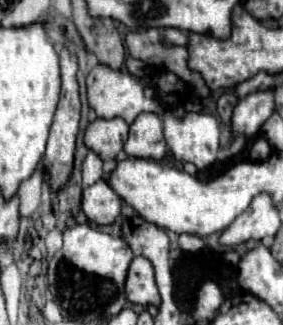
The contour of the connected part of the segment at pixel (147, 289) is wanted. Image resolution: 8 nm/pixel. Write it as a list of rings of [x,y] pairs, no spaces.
[[[135,256],[131,260],[127,270],[127,280],[125,280],[125,296],[133,304],[157,306],[161,302],[153,278],[153,264],[149,264],[147,258]]]

